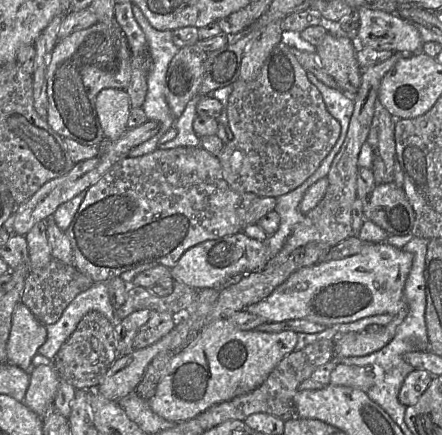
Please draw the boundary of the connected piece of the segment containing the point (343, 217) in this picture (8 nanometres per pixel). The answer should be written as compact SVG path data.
M394 52L393 55L374 66L362 70L361 84L353 96L354 111L351 116L348 132L343 145L335 156L327 174L328 188L323 199L311 211L305 214L304 219L294 228L286 239L280 252L269 258L266 266L277 266L285 262L297 249L309 243L323 243L330 247L335 246L352 235L352 205L357 199L357 175L359 171L358 158L361 147L366 142L373 116L375 104L378 101L378 88L385 74L396 62L408 56L409 52Z

